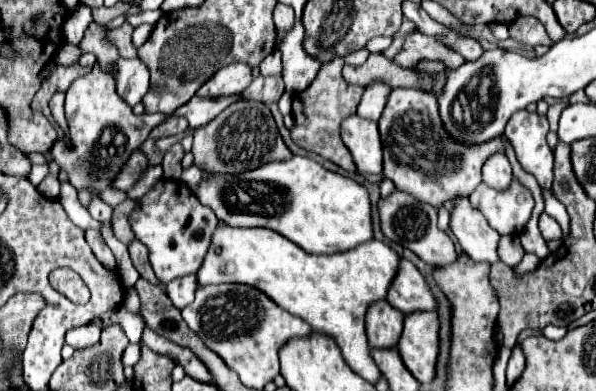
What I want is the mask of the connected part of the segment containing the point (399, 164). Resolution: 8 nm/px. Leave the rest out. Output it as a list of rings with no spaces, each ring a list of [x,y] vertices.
[[[413,89],[391,91],[387,105],[383,109],[381,121],[379,121],[379,133],[383,141],[383,175],[391,179],[399,191],[405,191],[413,195],[417,201],[429,203],[437,209],[445,201],[453,201],[455,197],[469,197],[473,189],[481,183],[481,167],[487,161],[487,157],[491,157],[493,153],[505,153],[505,145],[509,141],[505,135],[499,135],[483,143],[473,143],[473,145],[453,139],[441,121],[437,97],[433,97],[431,93],[413,91]]]

